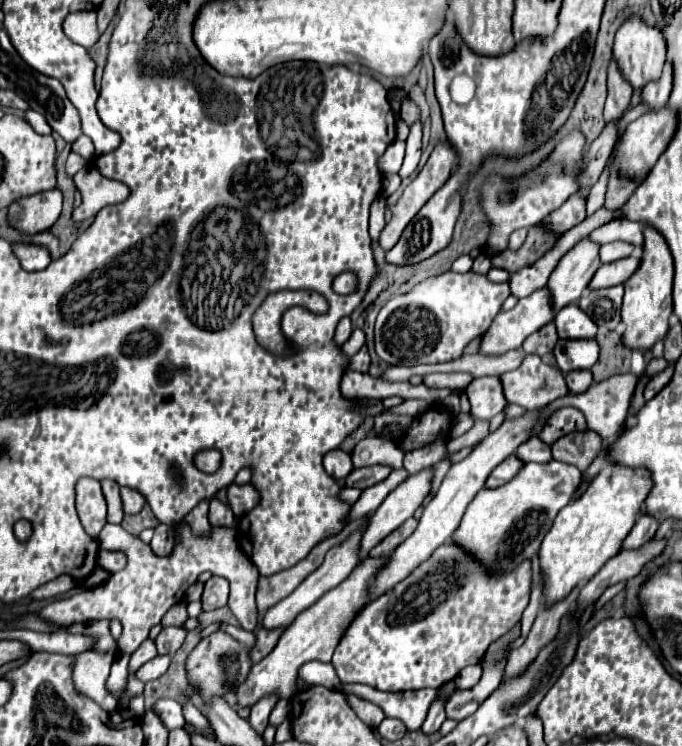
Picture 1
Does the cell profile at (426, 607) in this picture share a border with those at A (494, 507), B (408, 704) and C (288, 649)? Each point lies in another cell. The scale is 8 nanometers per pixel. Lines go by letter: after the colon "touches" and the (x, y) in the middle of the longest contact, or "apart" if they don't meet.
A: touches (462, 549)
B: touches (389, 691)
C: touches (342, 635)

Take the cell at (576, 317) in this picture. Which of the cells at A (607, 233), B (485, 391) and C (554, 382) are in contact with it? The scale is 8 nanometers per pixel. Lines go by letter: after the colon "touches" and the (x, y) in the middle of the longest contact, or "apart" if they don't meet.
A: apart
B: apart
C: apart

